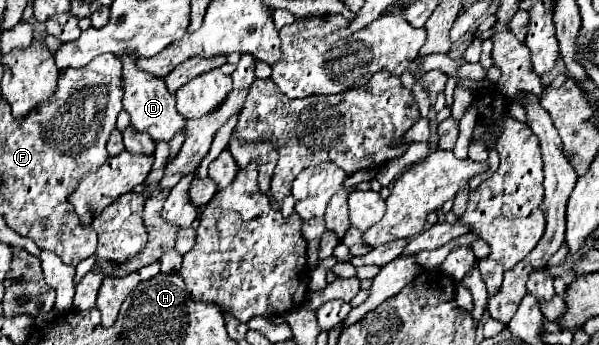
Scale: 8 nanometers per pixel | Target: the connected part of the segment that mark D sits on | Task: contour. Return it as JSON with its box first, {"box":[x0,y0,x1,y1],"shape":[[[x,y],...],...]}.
{"box":[120,53,186,141],"shape":[[[124,53],[124,55],[120,55],[120,61],[124,65],[124,71],[122,71],[124,111],[130,115],[134,127],[142,133],[148,133],[154,141],[170,141],[174,137],[174,133],[178,133],[186,125],[186,119],[182,119],[180,113],[176,111],[176,97],[174,97],[174,93],[168,91],[166,79],[138,69],[138,65],[136,65],[138,55]]]}

